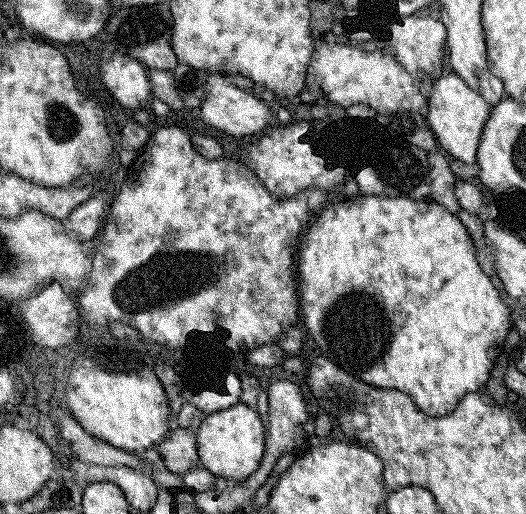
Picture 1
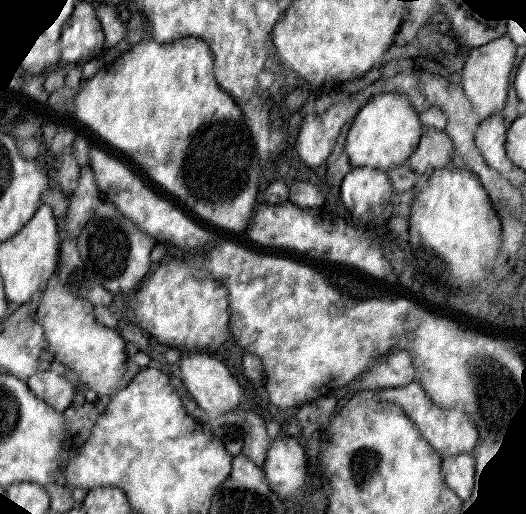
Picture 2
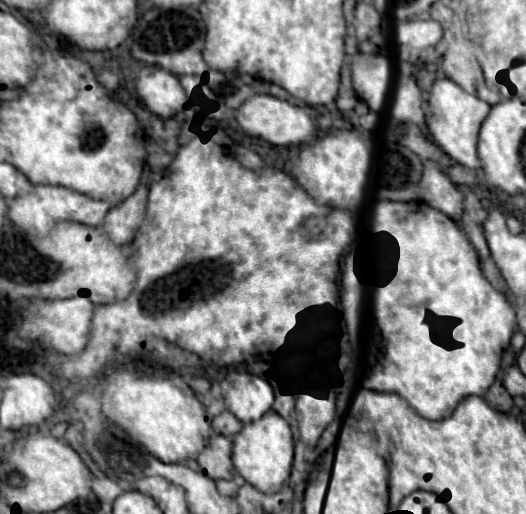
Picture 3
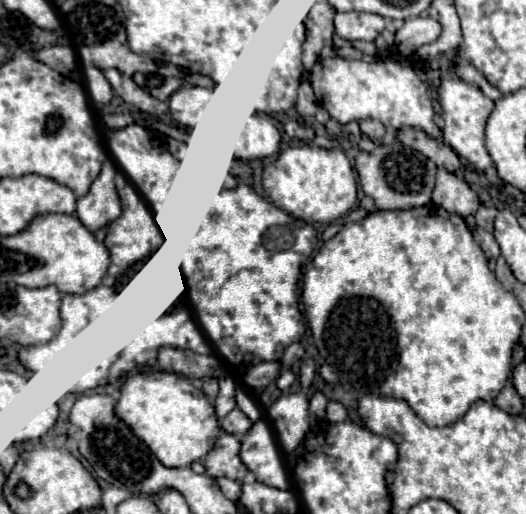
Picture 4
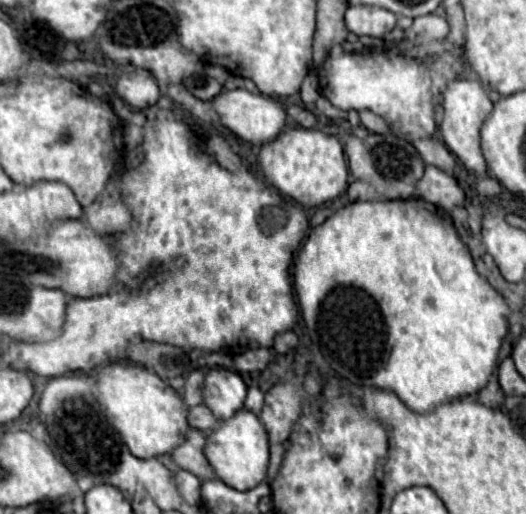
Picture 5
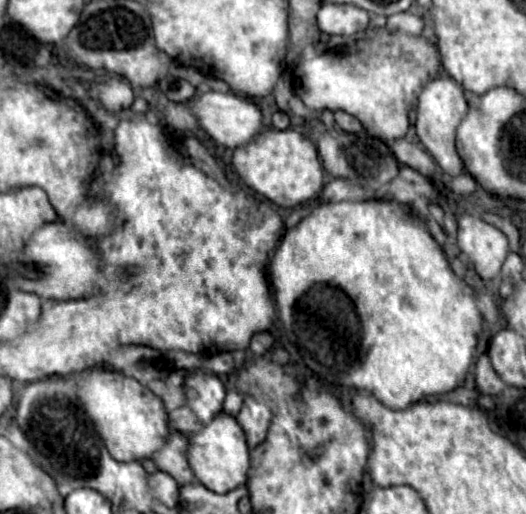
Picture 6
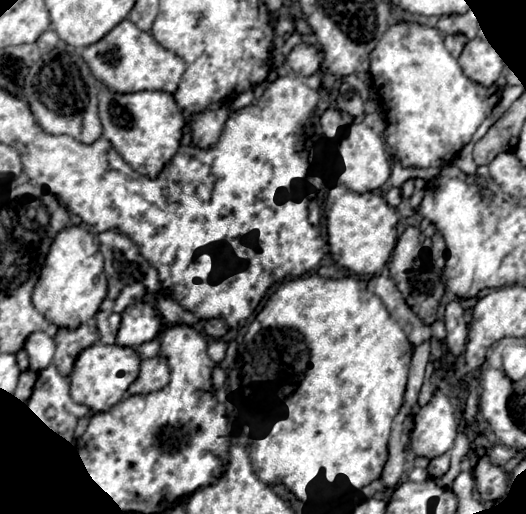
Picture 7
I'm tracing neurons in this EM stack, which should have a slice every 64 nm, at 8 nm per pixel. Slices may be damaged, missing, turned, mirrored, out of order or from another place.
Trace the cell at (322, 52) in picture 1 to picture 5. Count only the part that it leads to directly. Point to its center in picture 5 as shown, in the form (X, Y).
(400, 82)

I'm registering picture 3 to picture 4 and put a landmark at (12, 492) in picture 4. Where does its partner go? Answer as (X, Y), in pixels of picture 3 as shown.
(9, 480)

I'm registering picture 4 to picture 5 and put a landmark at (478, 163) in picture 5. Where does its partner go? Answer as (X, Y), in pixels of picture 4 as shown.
(488, 165)

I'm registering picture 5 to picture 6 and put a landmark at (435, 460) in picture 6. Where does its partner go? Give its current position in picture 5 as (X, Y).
(457, 461)

